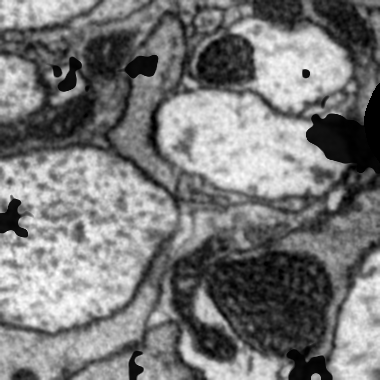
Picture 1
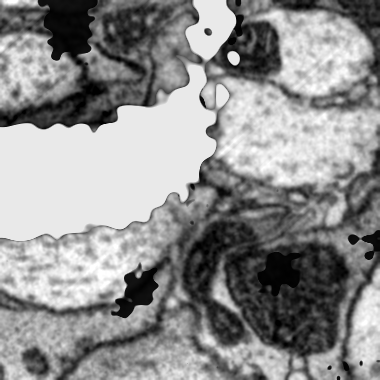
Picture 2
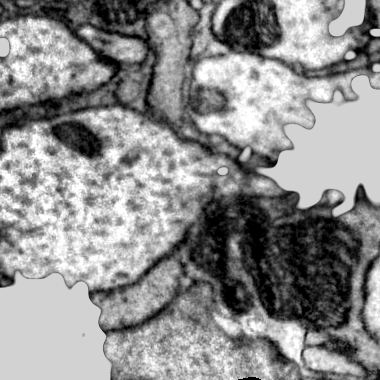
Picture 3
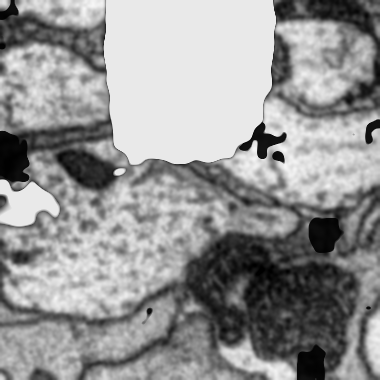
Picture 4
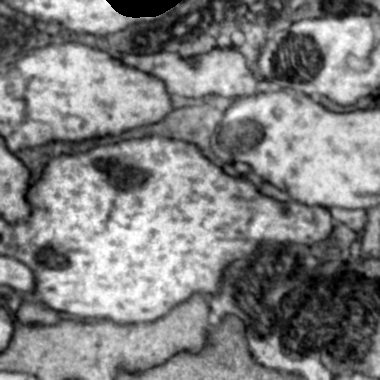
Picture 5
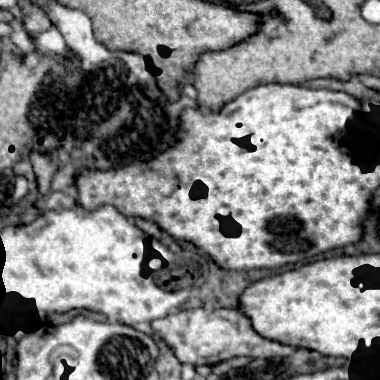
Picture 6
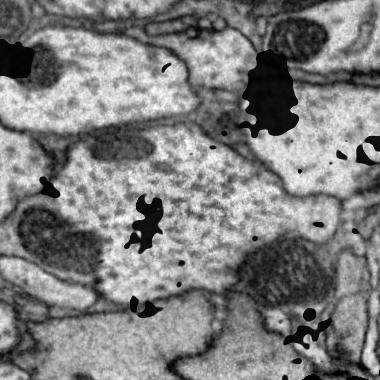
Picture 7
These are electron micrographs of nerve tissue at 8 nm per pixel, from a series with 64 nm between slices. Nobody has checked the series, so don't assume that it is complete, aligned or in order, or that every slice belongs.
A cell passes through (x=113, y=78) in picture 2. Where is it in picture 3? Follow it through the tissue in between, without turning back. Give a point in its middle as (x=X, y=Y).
(x=124, y=50)

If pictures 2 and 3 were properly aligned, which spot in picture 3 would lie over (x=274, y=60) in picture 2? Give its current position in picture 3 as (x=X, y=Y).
(x=268, y=35)

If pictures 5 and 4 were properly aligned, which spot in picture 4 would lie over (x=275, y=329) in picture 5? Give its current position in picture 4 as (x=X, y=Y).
(x=251, y=328)

